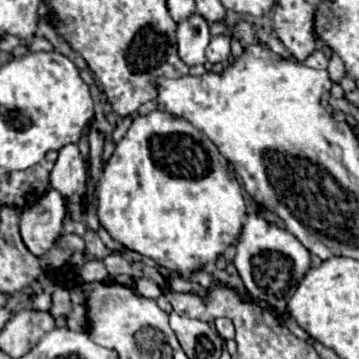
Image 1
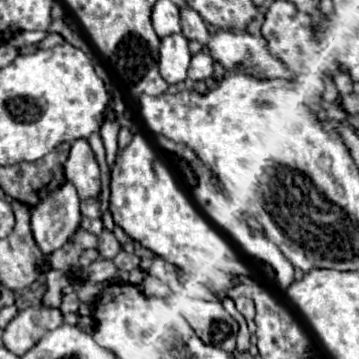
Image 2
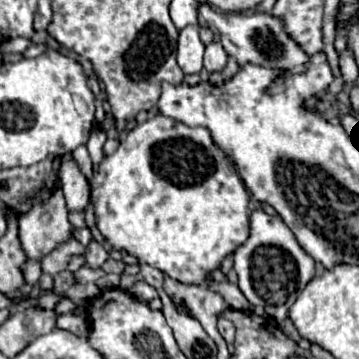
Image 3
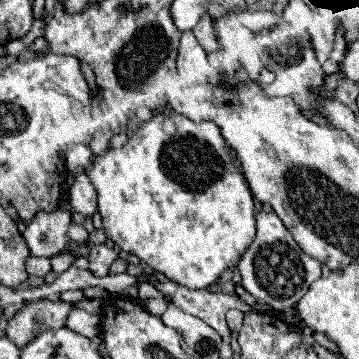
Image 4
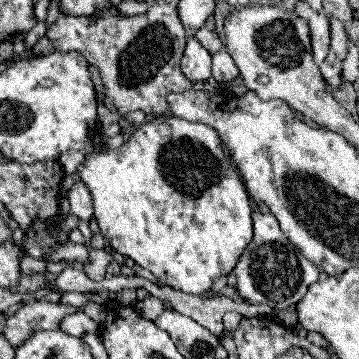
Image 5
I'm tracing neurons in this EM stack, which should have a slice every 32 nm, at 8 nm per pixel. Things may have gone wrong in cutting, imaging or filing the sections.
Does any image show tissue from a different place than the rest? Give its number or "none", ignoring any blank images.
none

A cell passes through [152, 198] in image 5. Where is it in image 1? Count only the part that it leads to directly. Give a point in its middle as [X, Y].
[167, 192]

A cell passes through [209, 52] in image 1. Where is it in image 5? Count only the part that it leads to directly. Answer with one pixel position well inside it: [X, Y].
[224, 70]

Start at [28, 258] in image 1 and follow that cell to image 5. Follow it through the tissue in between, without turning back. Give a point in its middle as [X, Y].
[0, 262]

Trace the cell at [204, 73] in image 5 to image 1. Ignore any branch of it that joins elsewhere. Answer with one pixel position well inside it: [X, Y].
[193, 35]

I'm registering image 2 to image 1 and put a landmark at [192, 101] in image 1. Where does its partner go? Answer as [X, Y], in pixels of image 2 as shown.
[172, 115]

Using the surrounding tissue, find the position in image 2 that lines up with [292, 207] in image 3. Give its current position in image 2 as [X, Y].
[273, 219]

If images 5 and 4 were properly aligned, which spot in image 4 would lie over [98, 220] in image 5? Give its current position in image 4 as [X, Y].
[102, 218]

